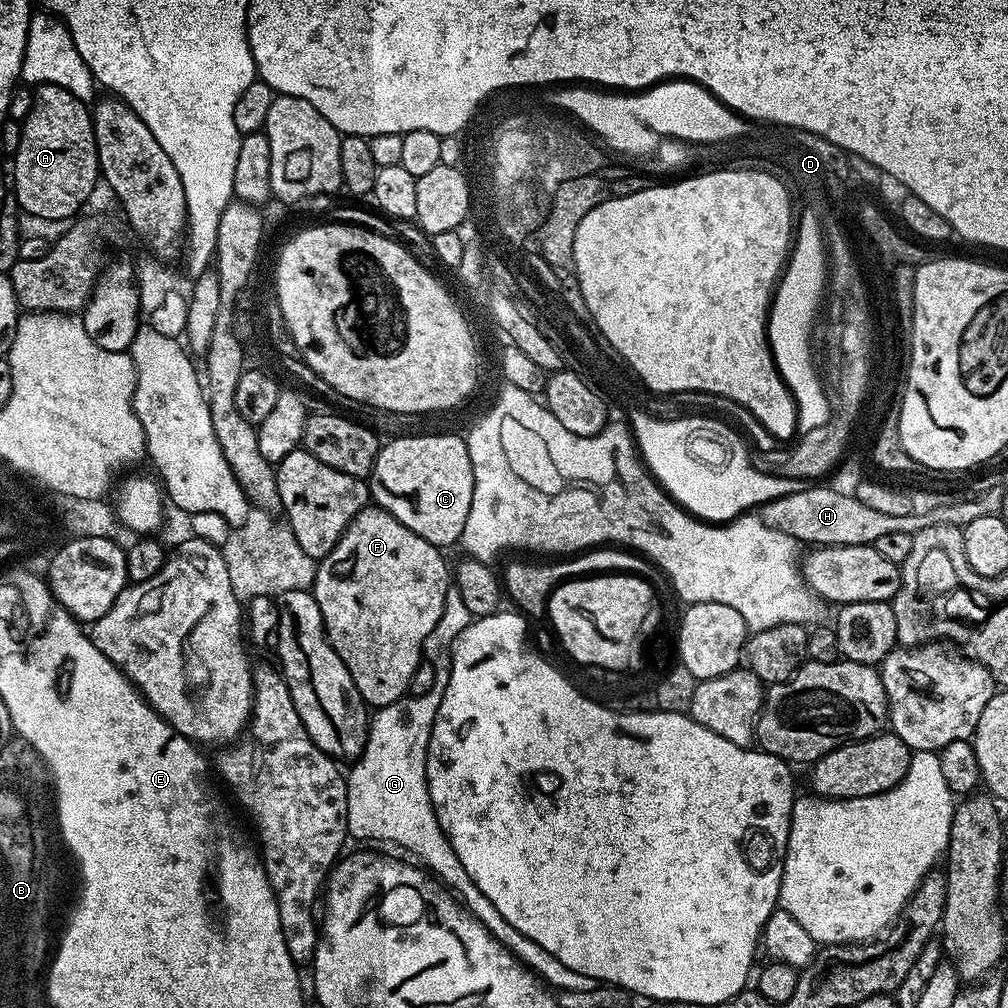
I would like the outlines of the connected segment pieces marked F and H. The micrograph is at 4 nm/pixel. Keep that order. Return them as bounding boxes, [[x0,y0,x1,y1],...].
[[314,506,450,709],[758,486,929,546]]

